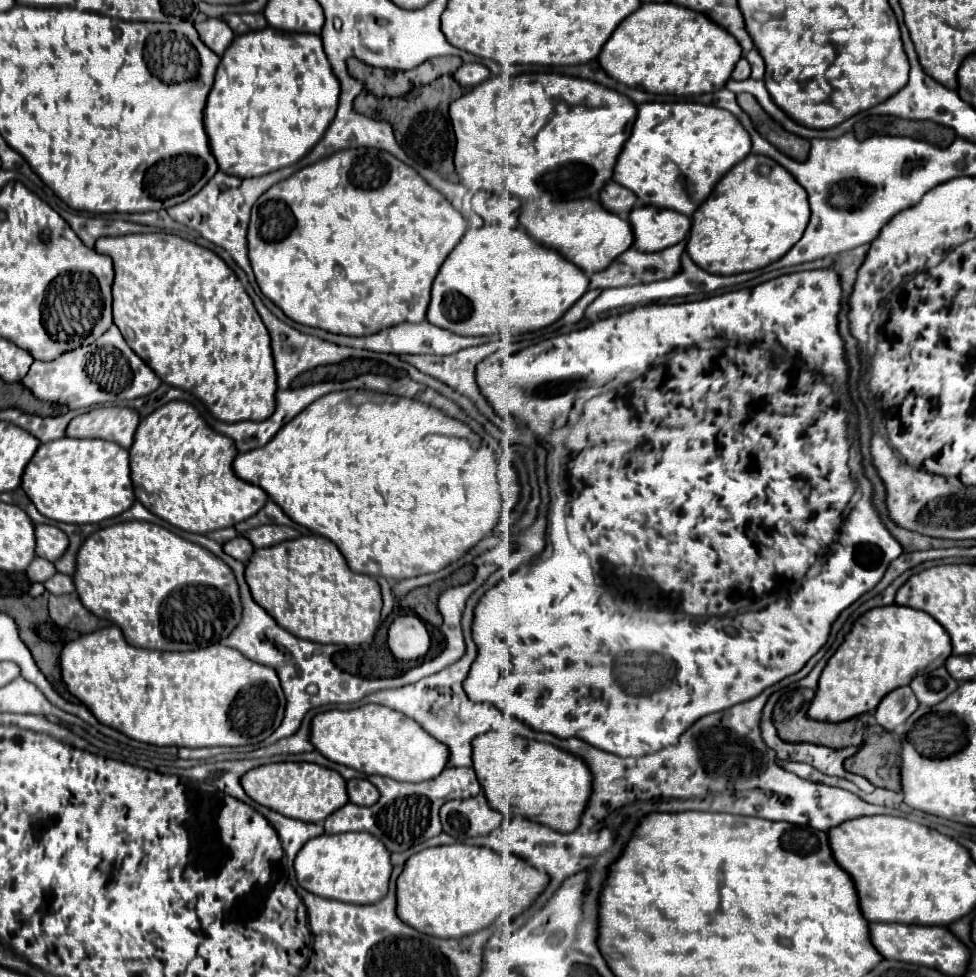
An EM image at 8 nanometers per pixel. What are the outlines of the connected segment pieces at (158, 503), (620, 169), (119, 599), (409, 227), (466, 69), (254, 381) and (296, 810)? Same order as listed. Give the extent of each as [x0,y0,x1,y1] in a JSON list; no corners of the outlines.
[[130,400,268,534],[614,102,750,216],[72,522,242,650],[248,148,468,336],[454,64,490,86],[96,234,276,422],[240,762,348,822]]

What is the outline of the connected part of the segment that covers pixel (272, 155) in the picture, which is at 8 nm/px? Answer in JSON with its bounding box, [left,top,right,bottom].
[204,28,340,178]

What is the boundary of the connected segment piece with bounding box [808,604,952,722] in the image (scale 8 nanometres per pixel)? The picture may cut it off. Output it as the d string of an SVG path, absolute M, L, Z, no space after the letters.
M898 604L872 608L860 616L844 644L822 670L816 696L808 706L808 716L818 722L842 722L874 712L888 692L908 686L920 672L944 666L950 654L950 636L926 612Z

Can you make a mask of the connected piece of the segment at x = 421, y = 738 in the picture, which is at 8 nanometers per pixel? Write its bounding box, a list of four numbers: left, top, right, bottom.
[310,704,448,782]

